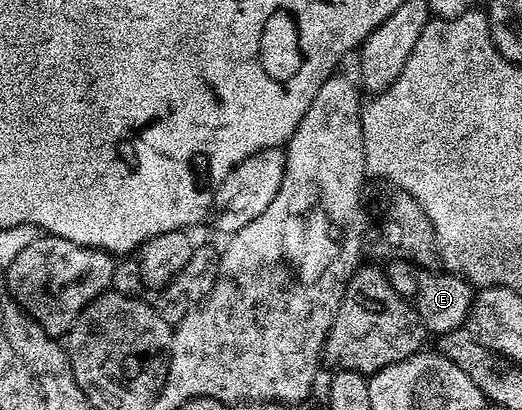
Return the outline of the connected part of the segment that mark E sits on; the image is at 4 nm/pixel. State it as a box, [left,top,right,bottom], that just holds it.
[384,258,475,337]

